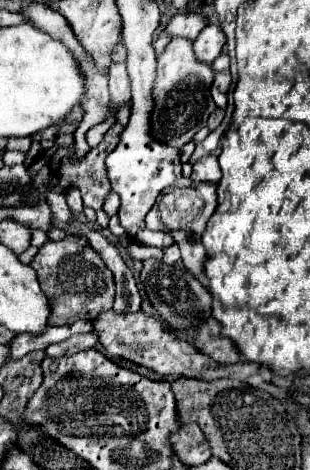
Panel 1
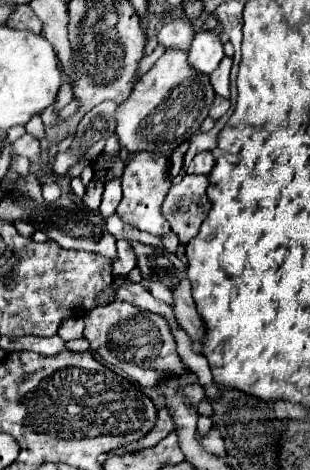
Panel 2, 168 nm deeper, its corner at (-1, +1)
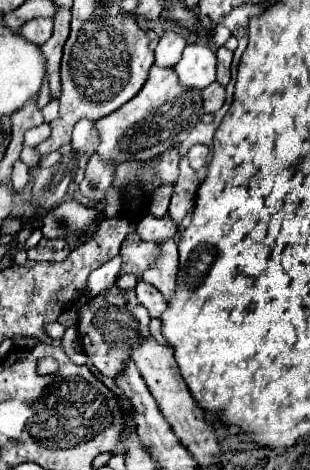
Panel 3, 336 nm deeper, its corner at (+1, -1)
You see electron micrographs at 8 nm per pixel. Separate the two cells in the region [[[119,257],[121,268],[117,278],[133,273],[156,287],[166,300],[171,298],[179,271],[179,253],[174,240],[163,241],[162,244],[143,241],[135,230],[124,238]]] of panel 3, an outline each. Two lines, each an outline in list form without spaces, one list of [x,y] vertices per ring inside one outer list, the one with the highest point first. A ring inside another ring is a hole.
[[[136,230],[128,233],[120,246],[121,268],[117,278],[131,273],[137,278],[140,277],[155,262],[159,253],[159,244],[143,241]]]
[[[170,239],[159,244],[160,253],[141,279],[156,287],[164,298],[170,299],[176,288],[176,275],[179,271],[179,253],[177,243]]]

